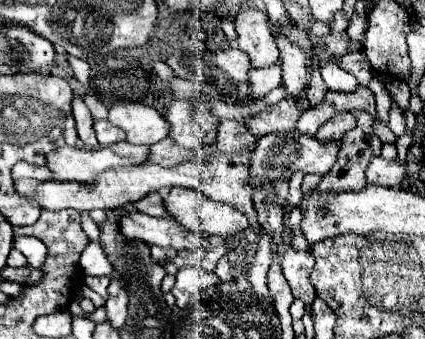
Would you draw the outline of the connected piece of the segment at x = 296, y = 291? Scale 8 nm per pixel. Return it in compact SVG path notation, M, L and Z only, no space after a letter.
M288 248L282 260L282 272L290 284L294 298L304 300L306 310L310 310L312 300L316 298L316 290L310 284L310 270L314 266L314 256L310 252L298 252Z

